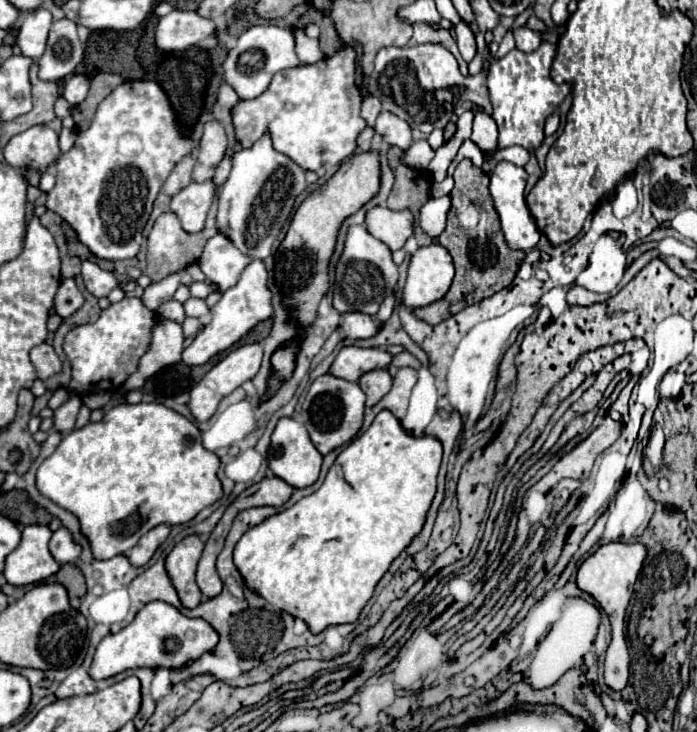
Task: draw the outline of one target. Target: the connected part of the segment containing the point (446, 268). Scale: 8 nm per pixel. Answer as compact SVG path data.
M437 243L419 247L409 263L403 305L407 305L409 309L417 309L439 301L449 291L451 281L453 261L449 251Z

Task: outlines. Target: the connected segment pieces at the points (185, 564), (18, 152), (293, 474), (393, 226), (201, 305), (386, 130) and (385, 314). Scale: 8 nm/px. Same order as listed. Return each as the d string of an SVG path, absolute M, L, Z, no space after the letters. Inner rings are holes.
M189 535L183 541L179 541L173 551L165 559L167 575L177 589L177 595L183 603L183 607L197 607L203 599L201 589L195 583L195 567L203 553L203 543L197 535Z
M35 125L15 135L3 149L5 161L15 169L37 169L45 173L61 155L57 133L47 125Z
M283 417L279 419L273 435L271 435L271 447L269 447L269 469L287 481L291 487L309 487L317 481L319 469L321 469L323 455L313 447L309 433L305 431L305 425L291 419Z
M373 207L365 219L367 231L383 241L391 251L397 251L413 235L413 215L409 211L391 211L387 207Z
M191 297L183 307L185 307L187 317L203 319L203 317L209 313L209 309L207 309L207 305L205 305L205 301L203 301L203 299L193 299L193 297Z
M381 111L379 117L377 117L377 125L375 125L375 131L383 135L383 139L389 143L389 145L395 145L403 151L407 151L413 143L413 137L411 137L411 127L399 119L397 115L389 113L389 111Z
M393 294L387 296L387 299L381 303L381 309L379 309L379 313L377 313L377 319L381 321L381 323L385 323L396 306L396 298Z

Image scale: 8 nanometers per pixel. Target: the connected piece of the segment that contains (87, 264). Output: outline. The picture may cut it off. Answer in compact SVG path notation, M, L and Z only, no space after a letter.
M83 261L83 281L85 281L85 287L91 295L95 295L97 299L101 297L107 297L111 289L115 289L115 275L109 273L109 271L103 271L97 263L91 263L91 261Z

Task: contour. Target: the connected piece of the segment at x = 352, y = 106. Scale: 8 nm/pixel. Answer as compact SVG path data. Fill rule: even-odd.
M343 45L313 65L299 65L275 73L259 97L239 101L231 109L237 141L241 147L251 147L269 131L273 149L293 159L305 171L317 171L325 163L341 163L355 151L355 139L367 125L359 113L363 95L355 83L355 71L355 49Z

